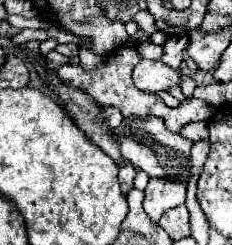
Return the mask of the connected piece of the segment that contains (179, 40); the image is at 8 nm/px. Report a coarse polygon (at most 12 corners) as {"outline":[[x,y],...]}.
{"outline":[[170,36],[162,62],[180,68],[188,36]]}

